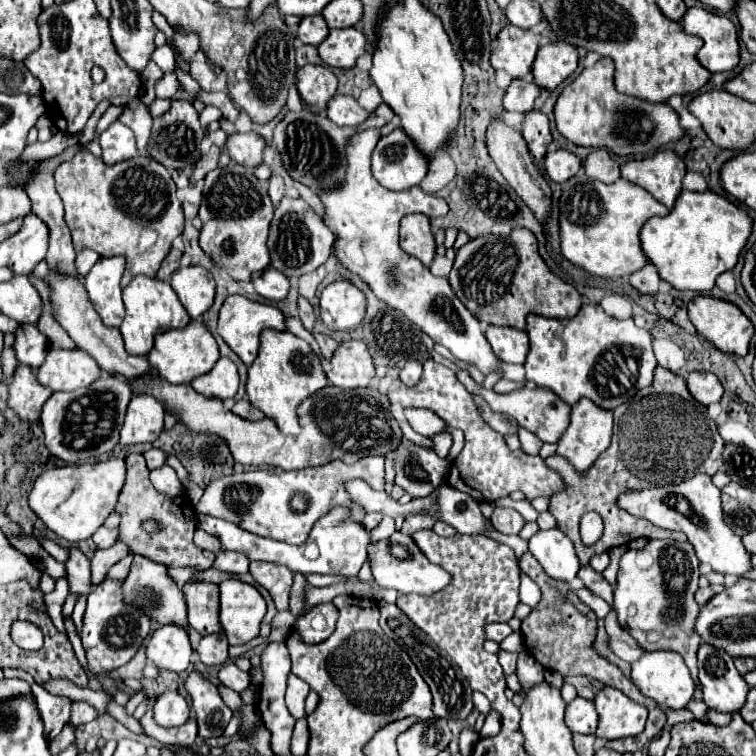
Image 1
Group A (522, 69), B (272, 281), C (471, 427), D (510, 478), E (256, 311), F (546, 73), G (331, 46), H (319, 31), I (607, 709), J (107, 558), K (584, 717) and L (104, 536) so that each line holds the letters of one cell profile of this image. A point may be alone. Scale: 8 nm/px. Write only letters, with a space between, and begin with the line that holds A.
A
B
C D
E
F
G
H
I
J
K
L

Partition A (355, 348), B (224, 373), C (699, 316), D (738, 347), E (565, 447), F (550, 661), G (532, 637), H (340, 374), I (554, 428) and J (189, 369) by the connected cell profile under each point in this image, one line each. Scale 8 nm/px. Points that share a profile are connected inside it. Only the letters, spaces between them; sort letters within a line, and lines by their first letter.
A H
B
C D
E
F G
I
J

